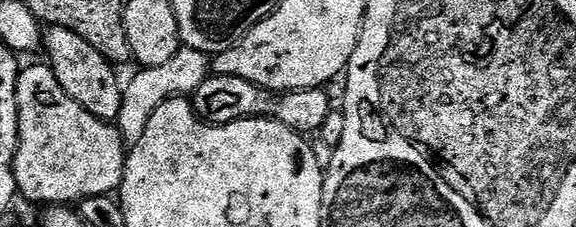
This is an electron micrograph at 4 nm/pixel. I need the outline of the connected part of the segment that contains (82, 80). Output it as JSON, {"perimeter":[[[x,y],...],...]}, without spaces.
{"perimeter":[[[47,27],[43,32],[41,44],[42,54],[47,54],[46,66],[50,67],[53,77],[57,77],[57,85],[81,105],[93,117],[115,121],[121,113],[124,88],[115,76],[116,68],[93,45],[89,45],[73,29],[68,27]]]}

